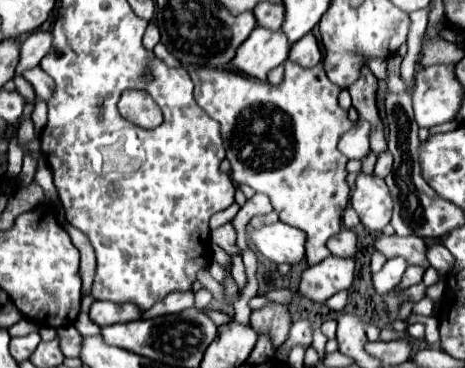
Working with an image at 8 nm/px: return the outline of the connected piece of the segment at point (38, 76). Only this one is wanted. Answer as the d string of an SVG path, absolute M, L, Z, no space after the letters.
M34 67L34 69L26 71L26 73L24 73L24 79L32 83L38 99L48 101L50 95L54 93L54 79L50 79L50 75L46 75L40 67Z

